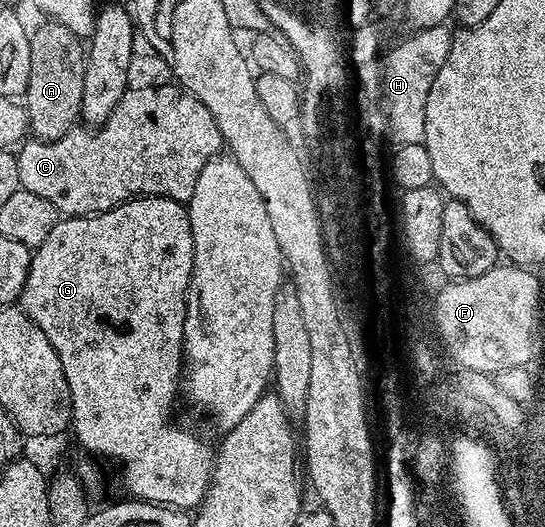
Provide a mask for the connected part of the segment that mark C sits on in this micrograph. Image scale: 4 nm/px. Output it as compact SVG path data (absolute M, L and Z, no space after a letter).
M170 83L144 89L128 88L104 125L94 131L74 127L56 141L27 139L17 149L19 184L41 199L49 199L60 214L68 217L89 217L117 207L132 197L168 197L184 203L190 201L197 175L212 157L220 156L223 136L209 111L191 93Z

